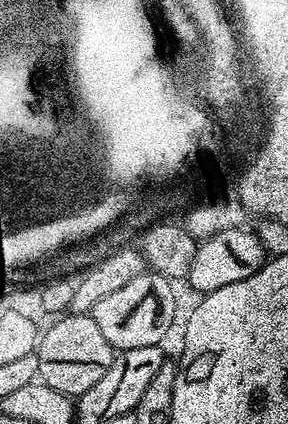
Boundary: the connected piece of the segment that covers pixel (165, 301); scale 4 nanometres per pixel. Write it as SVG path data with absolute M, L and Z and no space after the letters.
M145 272L94 304L90 312L94 324L98 324L102 336L110 340L113 351L159 346L165 341L163 338L171 332L172 321L176 318L176 294L172 287L173 283L163 275Z

